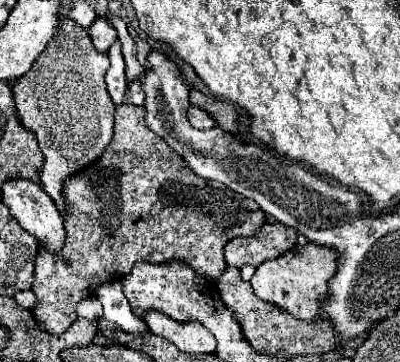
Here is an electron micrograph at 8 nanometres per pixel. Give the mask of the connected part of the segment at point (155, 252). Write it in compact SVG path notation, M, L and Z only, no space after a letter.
M122 104L116 108L114 136L104 154L86 168L72 174L64 182L62 194L68 210L64 216L66 244L60 252L54 254L40 244L34 260L36 280L32 292L38 300L32 308L32 316L36 318L36 324L50 334L60 334L70 328L70 324L78 318L78 302L94 296L98 284L126 276L136 260L146 260L150 264L182 260L198 274L218 280L226 268L224 244L238 236L256 234L258 228L266 222L264 212L254 200L244 198L220 182L208 182L194 174L186 160L178 156L164 138L146 128L144 108L132 104Z

